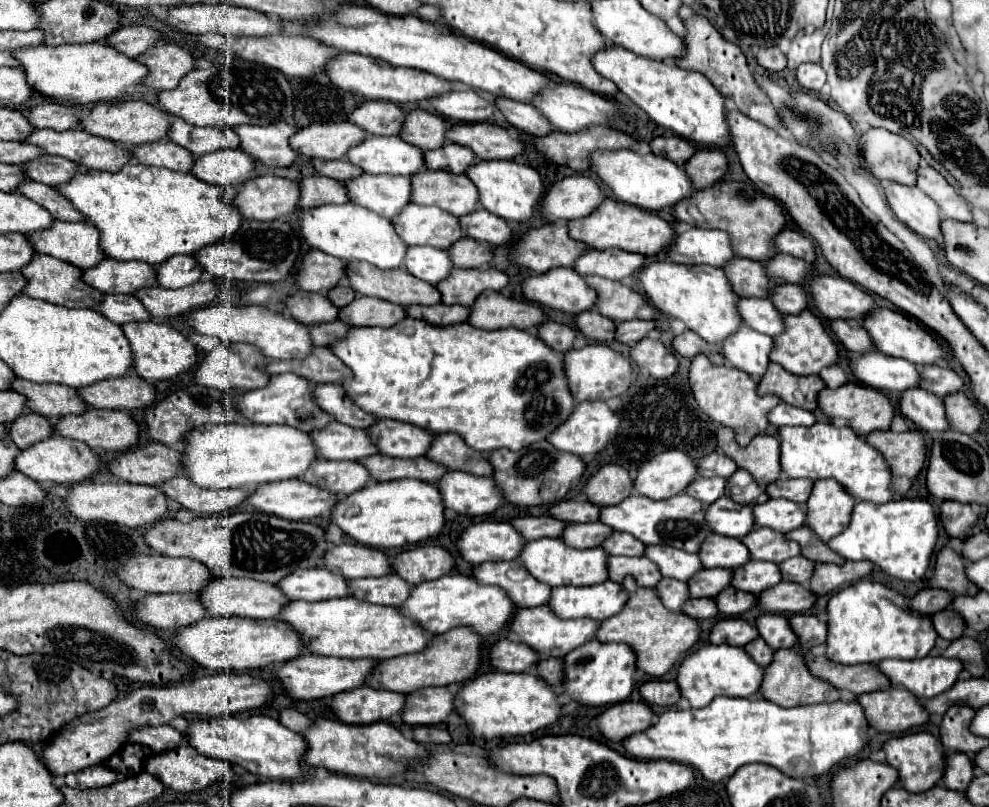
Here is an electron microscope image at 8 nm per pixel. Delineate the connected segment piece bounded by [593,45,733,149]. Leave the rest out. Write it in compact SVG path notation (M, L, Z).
M607 47L593 57L595 71L613 81L639 109L643 109L657 125L671 129L675 135L701 147L731 147L731 131L725 119L725 97L699 73L685 71L673 63L647 61L635 57L623 47Z

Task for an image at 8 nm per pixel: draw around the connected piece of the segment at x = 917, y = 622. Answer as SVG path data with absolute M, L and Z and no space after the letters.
M857 581L837 591L827 603L827 657L833 663L857 665L877 663L881 659L921 659L933 649L937 633L927 615L919 615L907 607L907 601L893 589Z

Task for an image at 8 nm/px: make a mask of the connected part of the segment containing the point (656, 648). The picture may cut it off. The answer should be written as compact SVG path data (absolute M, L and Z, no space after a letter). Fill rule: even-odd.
M633 577L623 579L623 589L627 589L627 605L607 621L601 621L595 637L601 643L625 643L633 649L637 657L637 669L645 671L651 677L665 675L679 659L699 641L701 629L699 623L683 613L671 613L663 607L653 589L643 589L635 585Z

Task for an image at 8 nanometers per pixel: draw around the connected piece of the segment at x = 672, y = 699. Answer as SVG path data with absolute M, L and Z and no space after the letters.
M647 681L639 687L639 693L647 705L659 707L673 707L681 699L679 689L673 681Z

